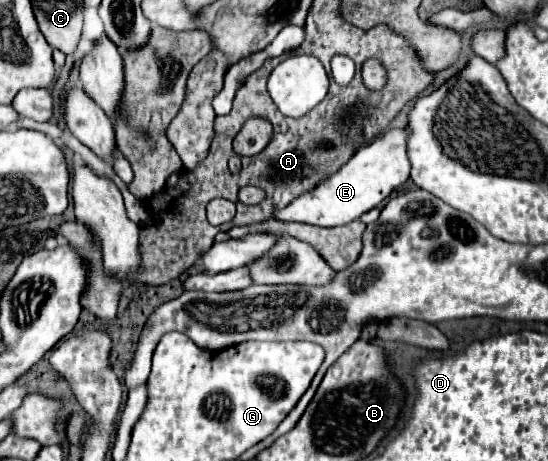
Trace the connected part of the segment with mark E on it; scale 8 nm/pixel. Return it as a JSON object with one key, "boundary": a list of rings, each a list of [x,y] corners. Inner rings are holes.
{"boundary":[[[406,128],[388,130],[382,138],[376,138],[372,144],[362,146],[338,172],[330,174],[310,192],[298,196],[298,200],[290,202],[286,208],[274,212],[274,218],[282,222],[304,222],[314,226],[344,226],[360,218],[364,212],[376,208],[394,188],[402,186],[410,178],[406,136]]]}

